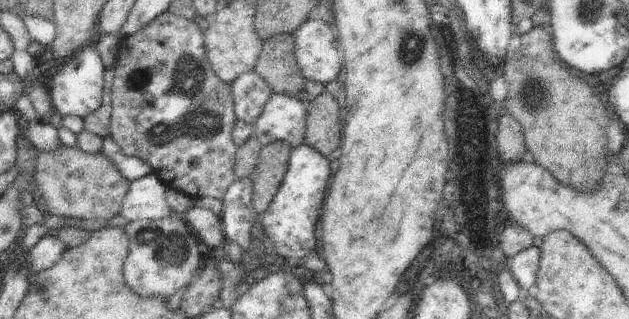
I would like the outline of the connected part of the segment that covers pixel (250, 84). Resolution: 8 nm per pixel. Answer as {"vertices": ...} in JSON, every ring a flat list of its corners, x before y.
{"vertices":[[255,71,240,75,232,83,235,116,253,126,274,93,269,83]]}

